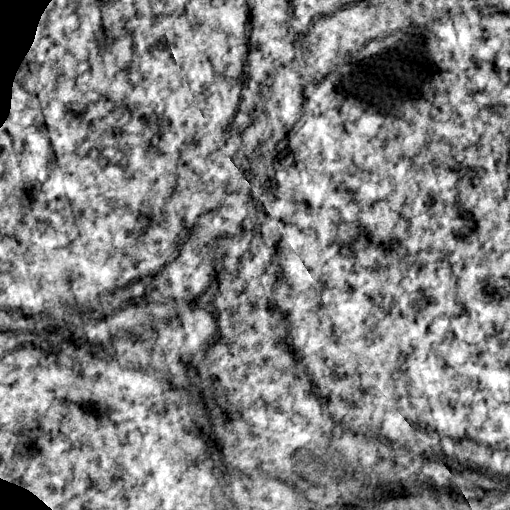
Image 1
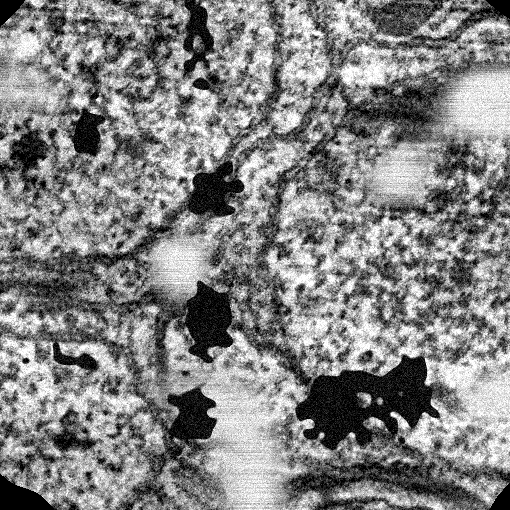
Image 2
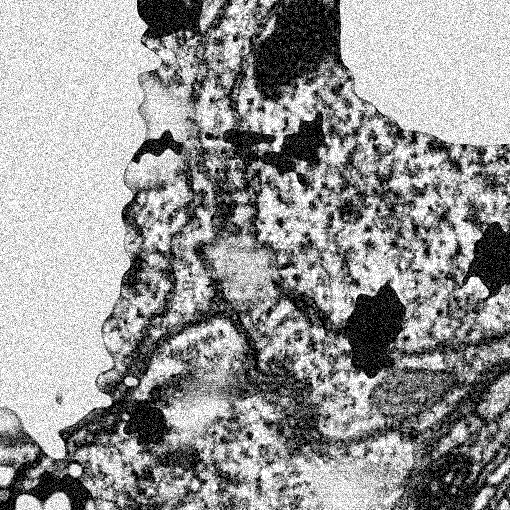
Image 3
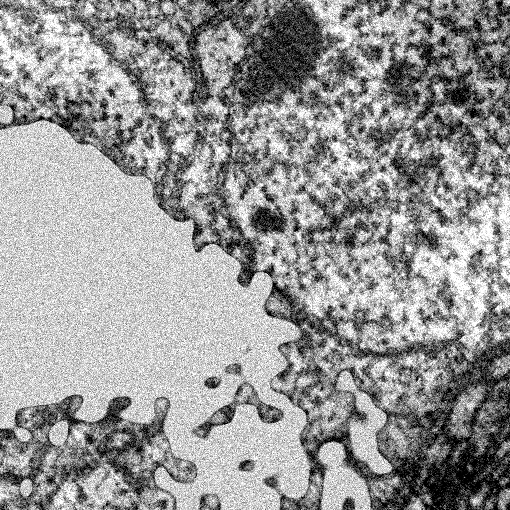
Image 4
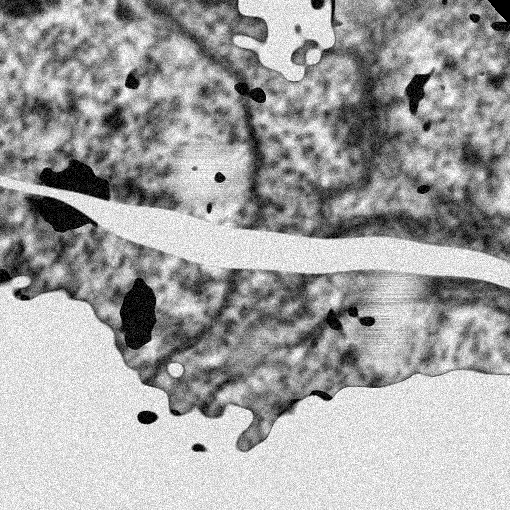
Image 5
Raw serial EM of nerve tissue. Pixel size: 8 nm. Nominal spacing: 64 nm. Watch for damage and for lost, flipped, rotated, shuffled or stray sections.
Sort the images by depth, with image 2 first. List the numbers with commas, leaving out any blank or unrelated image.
2, 4, 5, 1, 3

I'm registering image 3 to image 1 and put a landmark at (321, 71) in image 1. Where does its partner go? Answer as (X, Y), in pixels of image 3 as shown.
(237, 72)

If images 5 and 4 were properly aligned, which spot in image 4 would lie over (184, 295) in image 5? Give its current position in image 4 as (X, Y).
(266, 201)

